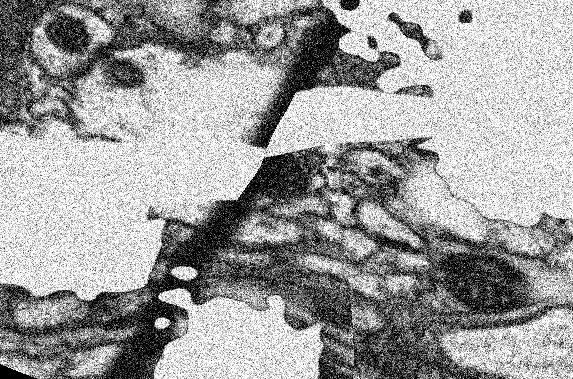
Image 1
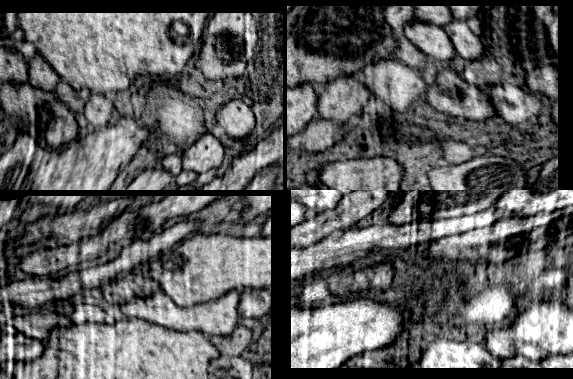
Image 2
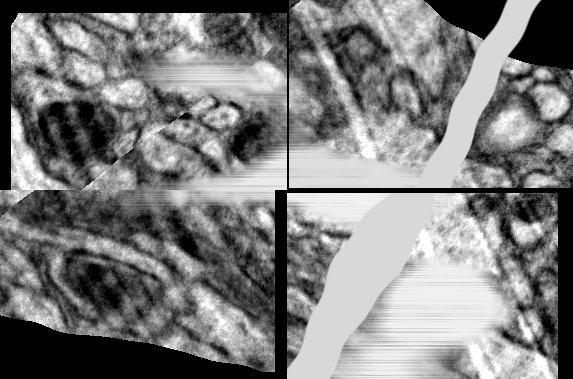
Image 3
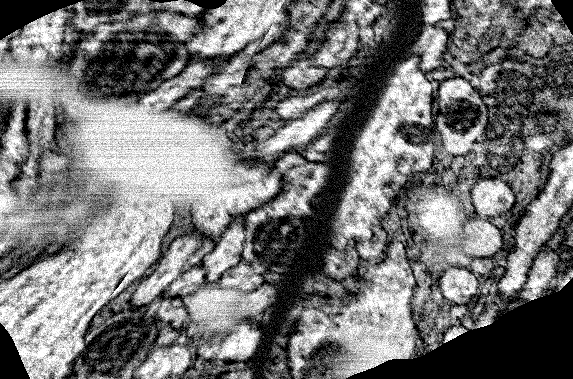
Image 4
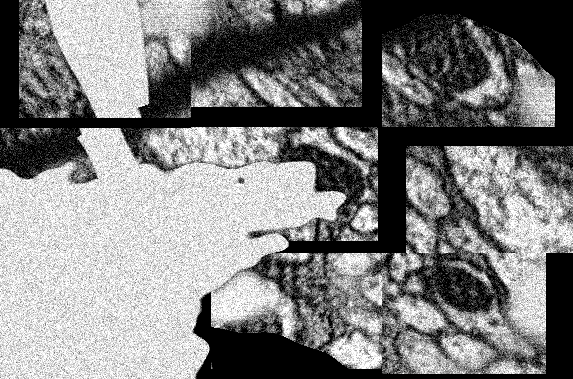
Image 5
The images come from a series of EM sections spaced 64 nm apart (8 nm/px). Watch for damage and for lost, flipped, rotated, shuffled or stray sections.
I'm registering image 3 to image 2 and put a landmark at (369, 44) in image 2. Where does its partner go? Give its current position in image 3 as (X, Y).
(110, 118)

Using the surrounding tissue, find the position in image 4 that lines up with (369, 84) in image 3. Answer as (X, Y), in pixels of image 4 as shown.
(340, 257)

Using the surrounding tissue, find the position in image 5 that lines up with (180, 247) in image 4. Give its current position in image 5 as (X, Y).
(458, 217)

